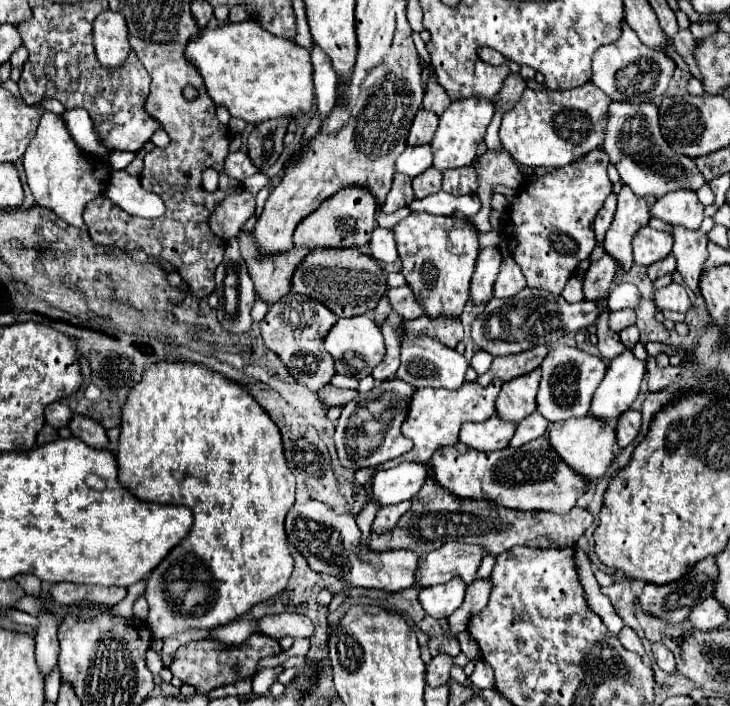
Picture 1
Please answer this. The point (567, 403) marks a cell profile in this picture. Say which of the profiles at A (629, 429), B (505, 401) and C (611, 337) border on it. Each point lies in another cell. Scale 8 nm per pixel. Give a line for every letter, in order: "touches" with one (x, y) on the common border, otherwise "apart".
A: apart
B: touches (538, 387)
C: touches (602, 357)

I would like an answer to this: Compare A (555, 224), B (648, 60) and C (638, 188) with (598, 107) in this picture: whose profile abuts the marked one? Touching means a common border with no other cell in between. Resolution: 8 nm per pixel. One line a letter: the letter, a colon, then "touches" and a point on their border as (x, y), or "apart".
A: touches (578, 159)
B: touches (601, 90)
C: touches (604, 125)

